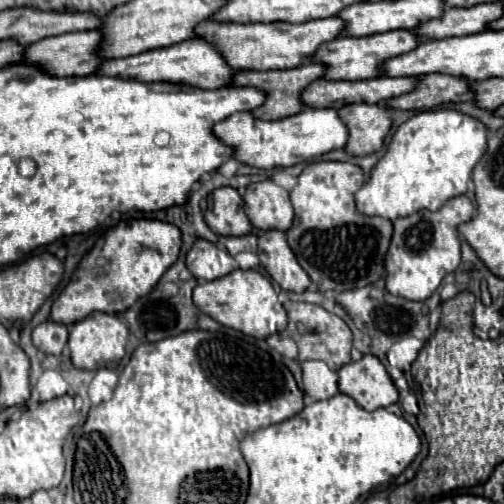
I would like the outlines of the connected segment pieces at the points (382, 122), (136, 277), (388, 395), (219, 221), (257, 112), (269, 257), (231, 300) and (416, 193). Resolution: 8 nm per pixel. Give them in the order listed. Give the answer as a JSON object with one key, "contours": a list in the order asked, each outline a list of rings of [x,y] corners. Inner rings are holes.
{"contours":[[[[386,103],[346,105],[340,109],[340,117],[350,129],[346,151],[358,157],[380,151],[392,129],[392,109]]],[[[132,219],[112,227],[82,259],[76,273],[72,275],[72,281],[54,301],[50,319],[72,325],[94,311],[112,315],[126,311],[138,297],[150,293],[158,279],[176,263],[180,245],[180,229],[172,223],[156,219]],[[116,293],[122,293],[124,299],[116,299]]],[[[364,355],[360,361],[346,363],[338,371],[340,393],[356,399],[366,411],[398,403],[398,391],[386,373],[384,365],[374,355]]],[[[220,187],[208,195],[204,219],[216,235],[244,237],[252,231],[252,223],[244,211],[244,199],[234,187]]],[[[306,61],[300,67],[286,69],[286,71],[240,71],[240,73],[234,75],[232,85],[238,85],[238,87],[256,87],[256,89],[266,91],[264,105],[254,109],[252,115],[258,117],[258,119],[272,121],[272,119],[284,119],[288,115],[296,115],[296,111],[302,111],[302,107],[304,107],[304,103],[302,103],[304,89],[312,81],[324,77],[324,73],[326,73],[326,65],[314,63],[314,61]]],[[[264,231],[258,237],[258,257],[270,277],[286,291],[302,293],[312,283],[288,247],[284,231]]],[[[236,269],[220,279],[198,283],[194,287],[194,305],[218,323],[238,329],[256,339],[266,339],[268,335],[286,329],[286,311],[282,303],[278,303],[278,293],[274,291],[270,279],[260,271]]],[[[432,109],[416,113],[406,123],[402,123],[394,133],[386,155],[372,169],[366,185],[356,193],[356,207],[364,215],[380,215],[392,221],[396,217],[412,215],[420,209],[438,211],[448,199],[466,193],[472,169],[482,159],[486,149],[488,149],[488,127],[482,121],[456,109]]]]}

